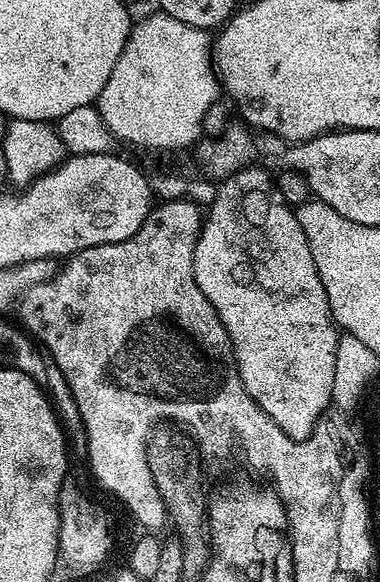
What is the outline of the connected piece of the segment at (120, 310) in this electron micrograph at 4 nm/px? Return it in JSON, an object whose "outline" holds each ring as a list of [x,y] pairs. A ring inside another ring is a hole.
{"outline":[[[172,198],[162,200],[151,209],[150,214],[140,224],[140,228],[128,240],[120,240],[103,246],[93,246],[82,250],[78,254],[70,255],[62,271],[51,273],[40,284],[29,286],[22,291],[16,302],[18,314],[22,317],[21,325],[40,343],[41,349],[48,355],[53,369],[62,373],[70,394],[74,397],[74,406],[82,417],[82,426],[86,429],[86,450],[90,453],[90,470],[94,478],[110,494],[115,494],[124,505],[130,509],[130,514],[146,532],[158,532],[162,525],[167,525],[166,509],[158,495],[156,484],[152,480],[152,472],[148,472],[148,456],[146,455],[146,441],[150,439],[152,431],[159,425],[160,420],[166,424],[177,424],[189,430],[198,430],[198,434],[222,434],[222,418],[230,418],[230,431],[240,447],[241,453],[250,451],[250,457],[258,453],[257,445],[252,441],[256,428],[266,422],[266,414],[248,396],[242,387],[238,365],[234,363],[234,351],[230,348],[230,337],[208,296],[200,292],[194,275],[194,249],[198,243],[198,235],[202,232],[204,221],[203,207],[196,202],[189,202],[187,198]]]}

